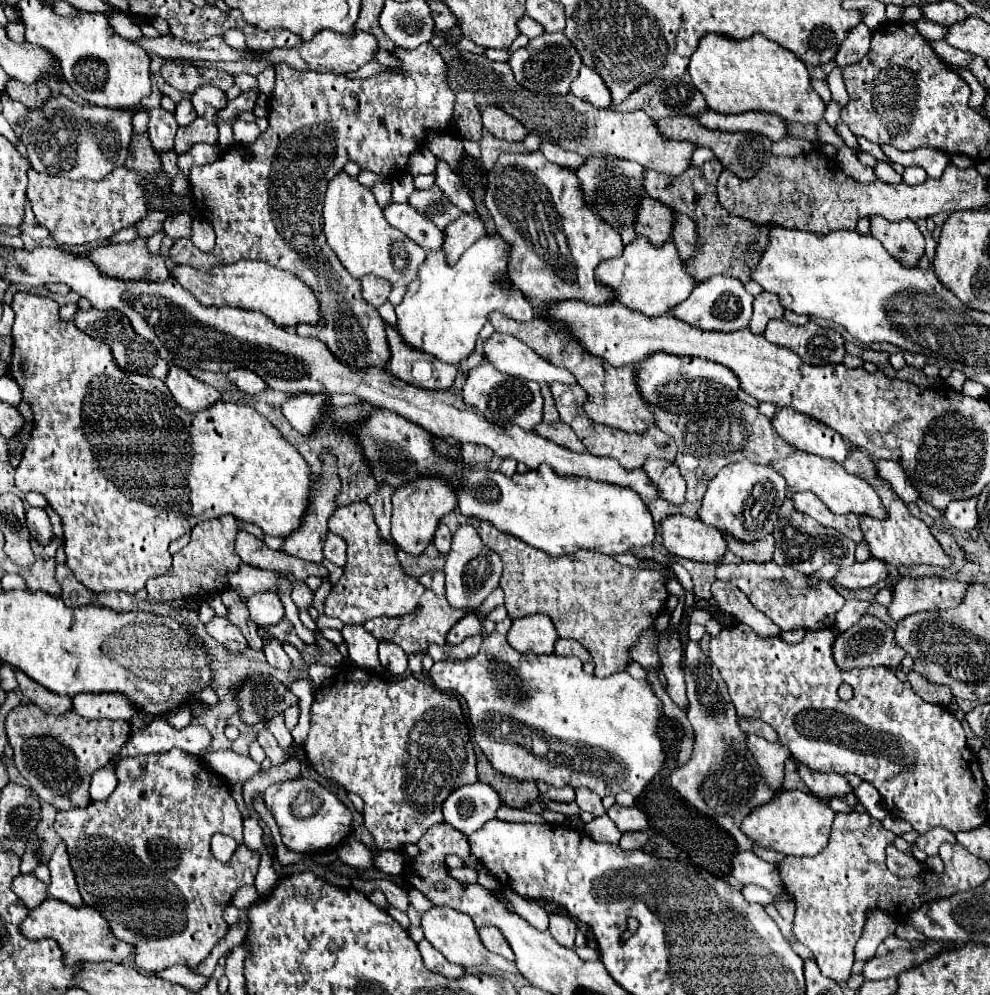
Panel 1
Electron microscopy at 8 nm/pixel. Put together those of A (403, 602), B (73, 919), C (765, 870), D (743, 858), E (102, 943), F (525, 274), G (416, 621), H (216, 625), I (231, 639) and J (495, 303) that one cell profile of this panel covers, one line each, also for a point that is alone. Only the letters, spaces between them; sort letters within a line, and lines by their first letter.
A
B E
C D
F
G
H I
J

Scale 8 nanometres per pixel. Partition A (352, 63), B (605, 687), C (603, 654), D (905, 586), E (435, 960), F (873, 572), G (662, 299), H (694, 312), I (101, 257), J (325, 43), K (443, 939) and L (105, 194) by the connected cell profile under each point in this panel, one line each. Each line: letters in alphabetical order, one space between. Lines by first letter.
A J
B
C
D
E
F
G
H
I
K
L

